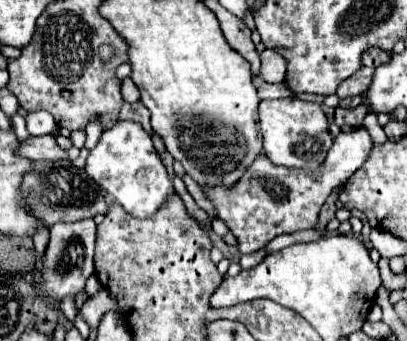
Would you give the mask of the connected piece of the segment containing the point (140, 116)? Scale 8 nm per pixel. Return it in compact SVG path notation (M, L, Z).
M141 101L132 104L124 102L119 116L120 120L132 120L141 123L144 130L148 134L152 134L153 129L150 123L150 113Z

